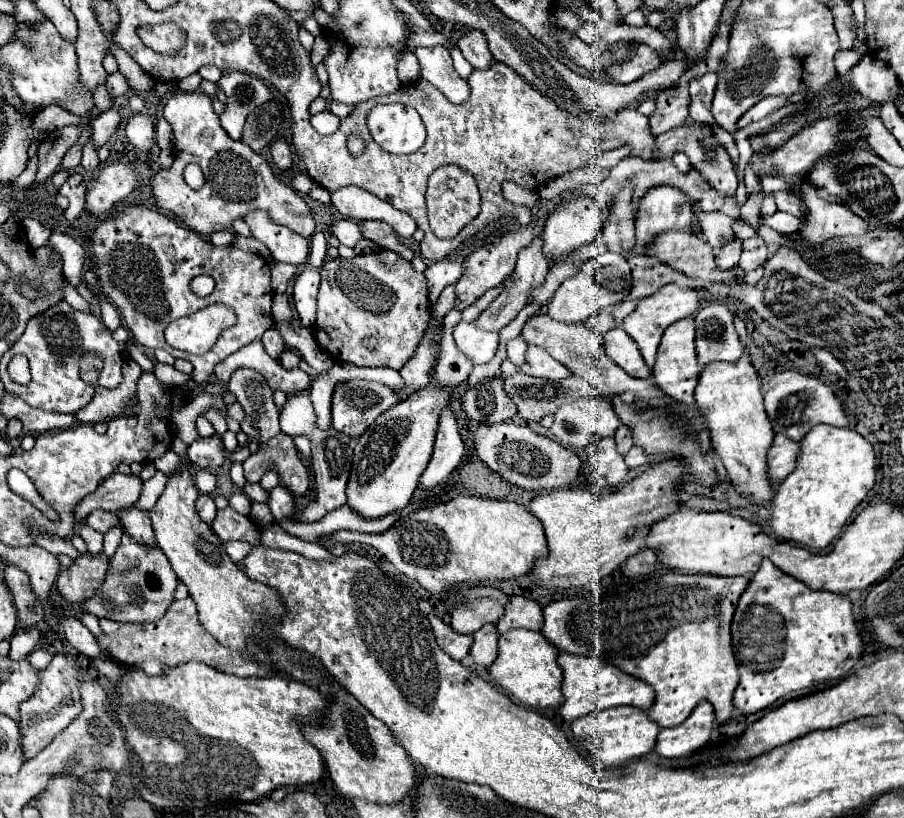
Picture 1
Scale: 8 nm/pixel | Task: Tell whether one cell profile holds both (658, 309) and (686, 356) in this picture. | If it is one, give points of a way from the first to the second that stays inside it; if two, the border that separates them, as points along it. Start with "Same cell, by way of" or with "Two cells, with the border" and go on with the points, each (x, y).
Two cells, with the border (652, 368), (655, 366), (658, 346), (665, 329), (675, 323), (675, 321), (679, 321), (679, 319), (694, 316)

